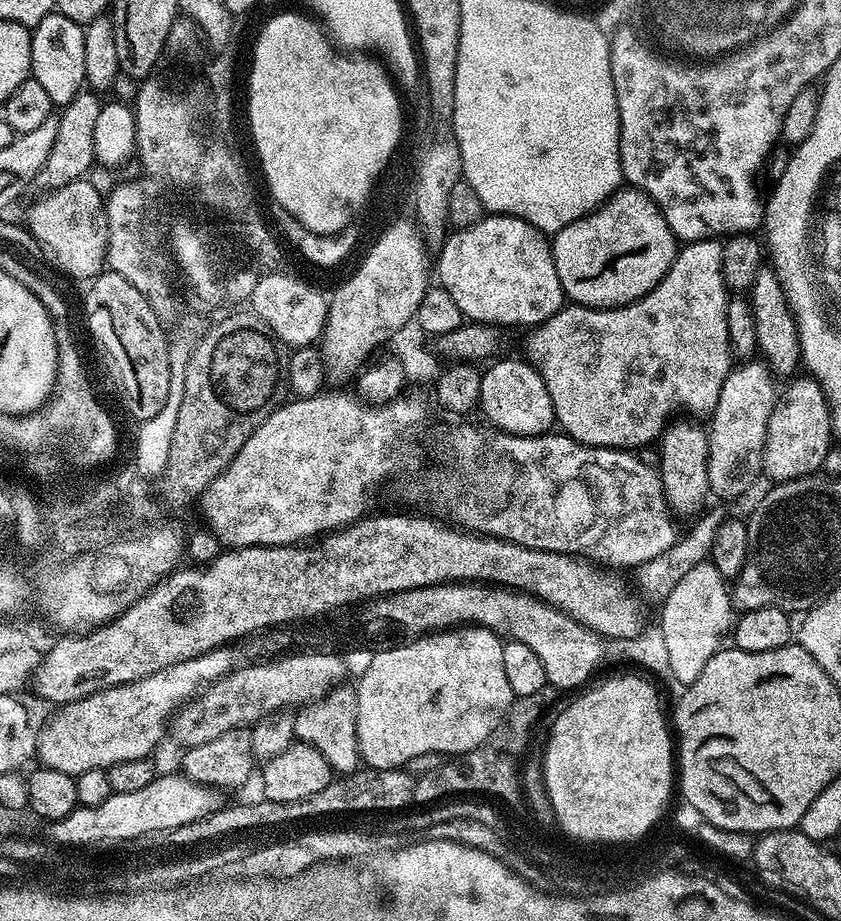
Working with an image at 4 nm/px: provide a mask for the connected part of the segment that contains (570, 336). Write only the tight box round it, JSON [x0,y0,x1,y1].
[523,239,733,450]

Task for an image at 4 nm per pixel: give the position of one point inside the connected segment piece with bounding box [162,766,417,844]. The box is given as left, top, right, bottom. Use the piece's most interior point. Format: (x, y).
(368, 789)

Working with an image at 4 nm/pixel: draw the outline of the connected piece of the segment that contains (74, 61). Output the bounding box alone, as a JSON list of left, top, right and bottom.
[31,10,86,106]

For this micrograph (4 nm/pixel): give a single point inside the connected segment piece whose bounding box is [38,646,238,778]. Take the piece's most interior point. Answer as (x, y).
(126, 722)

